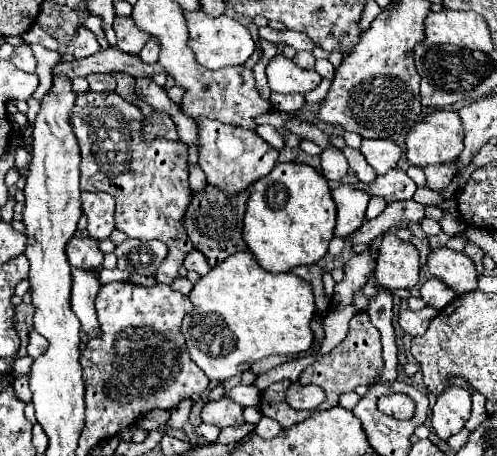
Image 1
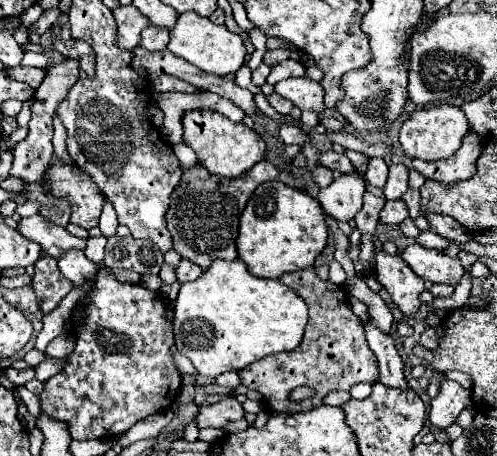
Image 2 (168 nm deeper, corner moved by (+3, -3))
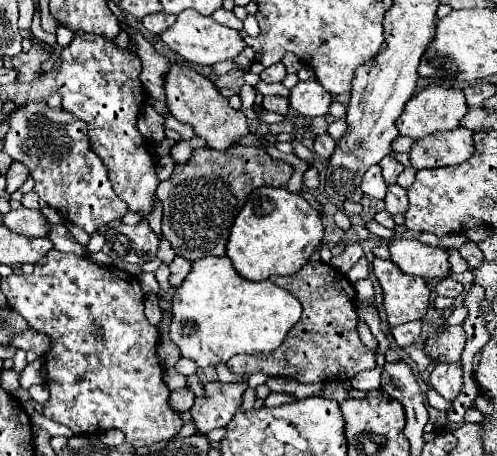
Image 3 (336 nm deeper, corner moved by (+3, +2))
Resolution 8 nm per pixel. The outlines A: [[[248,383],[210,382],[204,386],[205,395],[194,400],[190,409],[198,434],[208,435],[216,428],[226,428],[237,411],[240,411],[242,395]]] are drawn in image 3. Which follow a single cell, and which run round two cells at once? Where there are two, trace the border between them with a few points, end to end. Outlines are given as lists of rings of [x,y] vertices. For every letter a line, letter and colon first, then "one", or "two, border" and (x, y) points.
A: one

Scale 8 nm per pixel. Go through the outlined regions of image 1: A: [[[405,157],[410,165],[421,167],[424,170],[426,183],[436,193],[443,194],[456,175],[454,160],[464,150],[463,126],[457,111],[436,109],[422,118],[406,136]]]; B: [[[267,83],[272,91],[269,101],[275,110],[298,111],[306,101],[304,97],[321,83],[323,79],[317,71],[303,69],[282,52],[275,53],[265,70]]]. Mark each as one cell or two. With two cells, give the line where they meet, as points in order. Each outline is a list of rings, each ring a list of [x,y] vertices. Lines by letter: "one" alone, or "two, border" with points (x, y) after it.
A: two, border (452, 162), (430, 164), (423, 168)
B: two, border (272, 92), (301, 92), (303, 94)

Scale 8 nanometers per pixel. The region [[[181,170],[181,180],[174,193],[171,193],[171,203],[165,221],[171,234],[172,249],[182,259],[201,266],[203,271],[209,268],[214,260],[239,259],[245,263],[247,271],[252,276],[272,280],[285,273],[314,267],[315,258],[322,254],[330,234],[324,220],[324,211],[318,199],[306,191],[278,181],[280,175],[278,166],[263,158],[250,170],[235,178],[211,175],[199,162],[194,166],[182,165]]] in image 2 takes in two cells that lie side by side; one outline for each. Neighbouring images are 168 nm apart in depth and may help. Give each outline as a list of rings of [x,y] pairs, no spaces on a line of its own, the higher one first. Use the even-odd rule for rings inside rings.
[[[266,158],[250,170],[235,178],[211,175],[197,162],[194,166],[182,165],[179,186],[171,193],[171,203],[165,221],[171,234],[173,250],[182,259],[201,266],[203,271],[214,260],[232,261],[238,259],[236,241],[243,209],[254,190],[265,182],[278,181],[280,169]]]
[[[281,181],[265,182],[254,190],[243,209],[239,223],[236,248],[238,259],[245,263],[247,271],[257,278],[278,279],[282,274],[314,267],[315,258],[322,254],[328,243],[330,230],[318,199],[302,189],[283,184]]]

